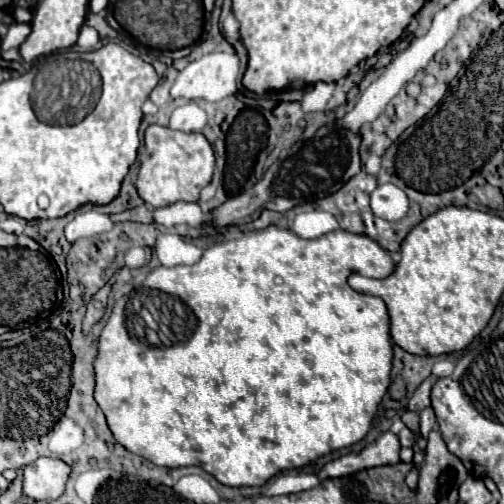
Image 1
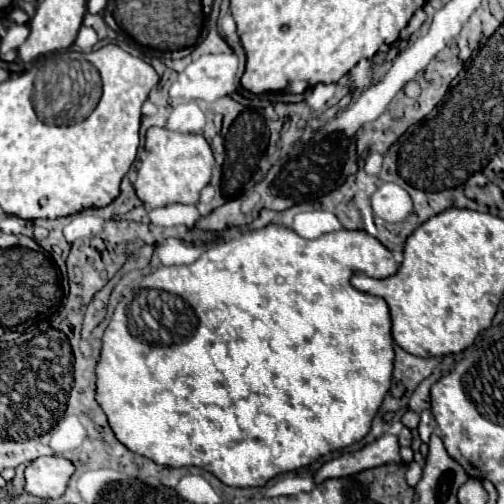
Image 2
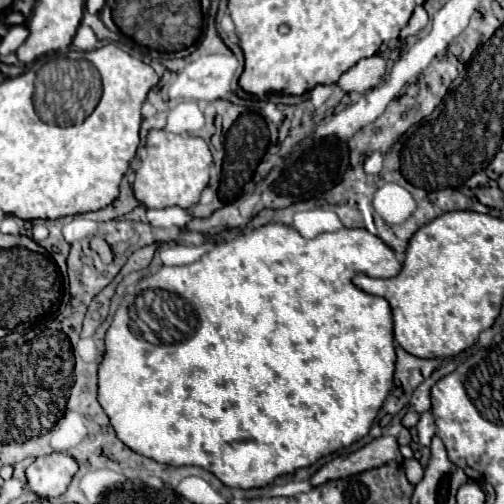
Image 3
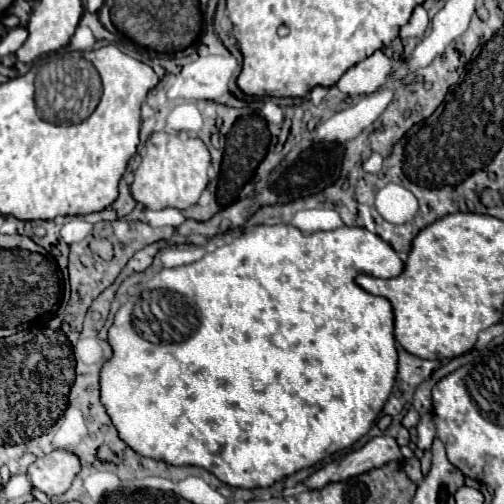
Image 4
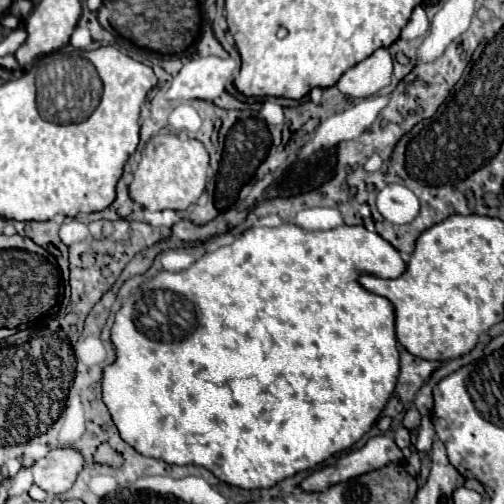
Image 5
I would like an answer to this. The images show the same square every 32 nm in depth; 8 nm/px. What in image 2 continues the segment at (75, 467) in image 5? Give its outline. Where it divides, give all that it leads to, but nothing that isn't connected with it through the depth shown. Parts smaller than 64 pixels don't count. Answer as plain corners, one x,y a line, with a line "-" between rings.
40,456
24,470
26,476
24,490
26,494
36,496
44,502
56,500
64,494
72,474
74,474
74,466
70,460
62,456

